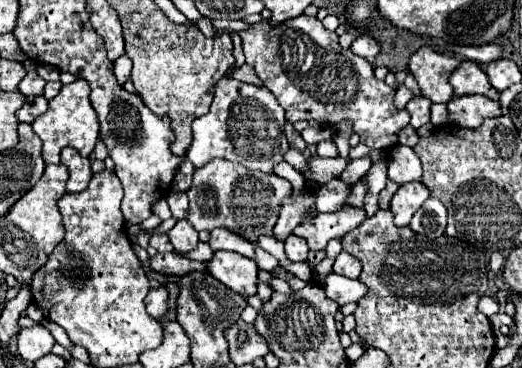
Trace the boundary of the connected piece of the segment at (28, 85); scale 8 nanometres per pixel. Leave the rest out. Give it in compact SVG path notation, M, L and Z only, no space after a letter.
M26 59L26 61L24 61L24 67L26 67L26 77L20 81L18 91L20 91L22 95L26 95L26 97L28 97L28 95L42 95L46 81L38 75L36 63L32 63L30 59Z

